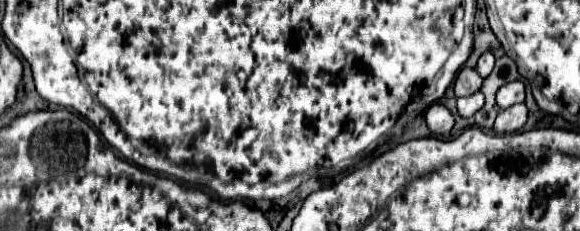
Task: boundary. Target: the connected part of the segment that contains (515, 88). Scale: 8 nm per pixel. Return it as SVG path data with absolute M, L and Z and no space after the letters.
M520 80L504 84L496 94L496 104L500 108L510 108L512 104L524 102L524 84Z

